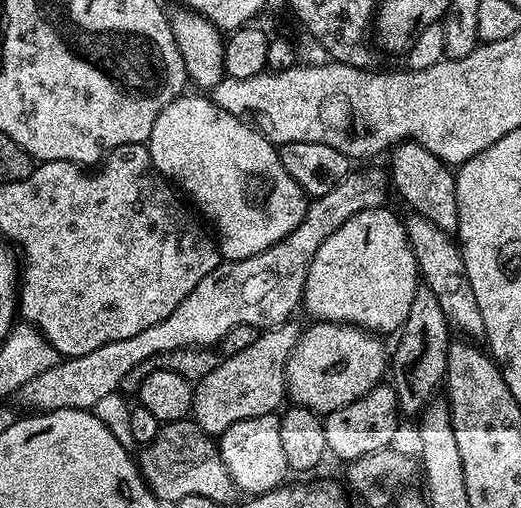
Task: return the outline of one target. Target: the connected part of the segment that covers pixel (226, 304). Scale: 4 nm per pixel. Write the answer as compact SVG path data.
M369 169L366 173L350 171L339 187L310 200L303 223L299 223L291 235L259 255L251 255L242 261L222 260L215 271L199 279L195 291L191 291L191 295L187 295L187 299L183 299L183 303L179 303L167 319L155 323L155 327L147 327L139 331L139 335L131 335L131 339L103 343L103 347L95 347L95 351L87 351L87 355L64 358L55 367L23 383L19 398L29 408L26 410L42 413L60 409L91 411L99 399L120 390L127 371L139 367L139 363L155 355L176 349L216 346L240 325L264 331L286 324L292 318L289 316L302 304L309 264L315 251L323 247L323 239L327 239L327 235L335 235L335 231L339 231L351 215L382 208L386 204L385 185L387 189L387 177L382 170L381 173L377 169Z

